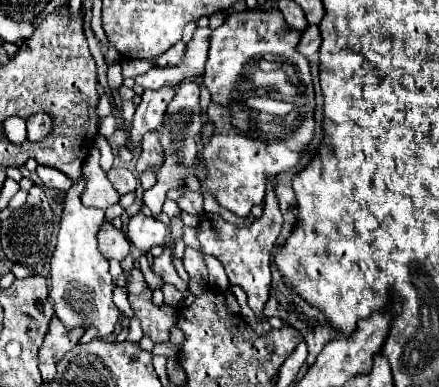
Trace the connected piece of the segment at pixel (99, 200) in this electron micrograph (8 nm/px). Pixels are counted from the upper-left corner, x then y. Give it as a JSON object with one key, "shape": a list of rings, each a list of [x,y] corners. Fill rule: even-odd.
{"shape":[[[94,146],[90,150],[88,160],[82,166],[84,176],[86,176],[86,182],[88,182],[86,188],[84,188],[84,192],[82,192],[82,202],[86,206],[96,206],[96,208],[106,210],[108,206],[116,204],[120,200],[120,196],[114,190],[114,186],[110,184],[110,180],[106,178],[106,172],[102,172],[98,160],[100,160],[100,152]]]}

